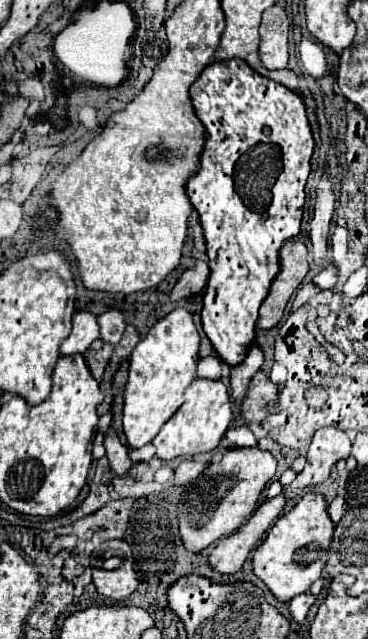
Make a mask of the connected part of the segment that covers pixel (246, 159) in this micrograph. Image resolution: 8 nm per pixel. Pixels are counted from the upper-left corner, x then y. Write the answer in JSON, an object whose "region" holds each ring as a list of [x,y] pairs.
{"region":[[[240,58],[208,64],[190,88],[190,98],[198,118],[202,118],[202,124],[206,126],[206,146],[200,158],[200,170],[188,184],[190,200],[204,226],[206,254],[210,260],[202,326],[218,358],[232,368],[242,364],[246,352],[256,342],[258,310],[278,274],[278,250],[286,240],[300,234],[304,186],[312,168],[310,158],[314,152],[314,138],[302,98],[284,84],[254,72]]]}

